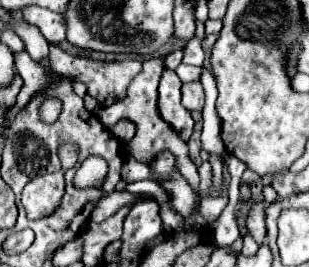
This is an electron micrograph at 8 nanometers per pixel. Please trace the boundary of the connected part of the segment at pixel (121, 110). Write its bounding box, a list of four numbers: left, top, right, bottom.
[98,57,200,187]

